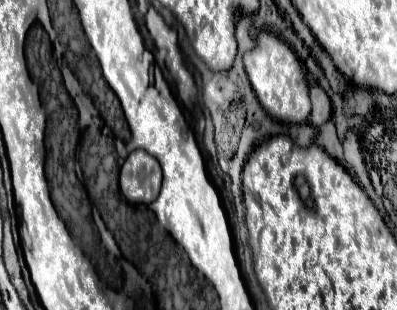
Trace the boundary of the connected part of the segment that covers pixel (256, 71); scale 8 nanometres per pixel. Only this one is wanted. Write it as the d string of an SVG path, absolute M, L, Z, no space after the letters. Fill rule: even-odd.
M252 29L252 35L256 37L258 45L244 55L244 67L260 105L274 119L280 119L284 123L304 123L310 115L310 99L298 57L286 43L266 31Z

